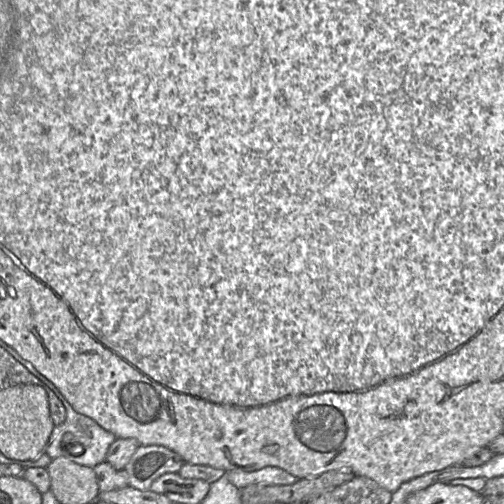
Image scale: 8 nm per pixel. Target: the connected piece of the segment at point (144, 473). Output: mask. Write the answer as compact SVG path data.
M140 445L125 467L128 486L150 490L157 478L165 473L178 473L184 463L179 454L164 446Z

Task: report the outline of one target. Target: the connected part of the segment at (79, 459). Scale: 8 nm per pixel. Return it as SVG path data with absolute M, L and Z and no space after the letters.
M38 377L38 379L39 379L42 383L44 383L51 391L53 391L53 392L55 393L55 395L60 399L60 401L62 402L62 404L64 405L65 410L66 410L66 419L65 419L64 423L61 424L61 425L59 425L59 426L55 426L55 427L53 428L52 434L51 434L50 439L49 439L49 442L48 442L48 444L47 444L47 446L46 446L46 449L45 449L45 454L47 454L52 460L55 459L55 458L66 458L66 459L68 459L68 460L70 460L70 461L72 461L72 462L74 462L74 463L76 463L76 464L83 465L83 466L87 466L87 467L91 467L91 468L96 467L96 466L99 465L100 463L106 462L106 454L107 454L107 451L108 451L110 445L111 445L117 438L116 438L112 433L110 433L110 432L108 432L107 430L103 429L103 428L102 428L99 424L97 424L93 419L91 419L91 418L89 418L89 417L87 417L87 416L85 416L85 415L83 415L83 414L77 413L77 412L72 408L71 404L66 400L66 398L63 396L63 394L62 394L61 392L55 392L51 387L49 387L49 386L48 386L45 382L43 382L39 377Z

